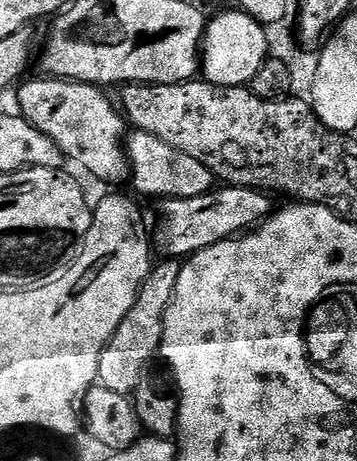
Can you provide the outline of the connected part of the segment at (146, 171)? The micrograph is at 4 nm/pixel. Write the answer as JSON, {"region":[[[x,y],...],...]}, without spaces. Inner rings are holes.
{"region":[[[132,131],[127,134],[126,160],[130,170],[130,185],[144,197],[194,199],[198,195],[213,192],[214,178],[209,169],[198,163],[198,159],[190,159],[190,155],[170,147],[170,143],[149,133]]]}

